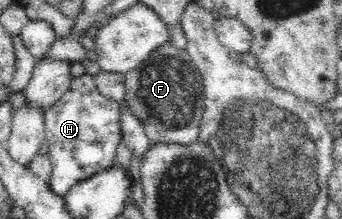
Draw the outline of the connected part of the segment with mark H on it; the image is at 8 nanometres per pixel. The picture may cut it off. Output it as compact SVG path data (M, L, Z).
M93 75L74 77L70 88L45 112L44 118L45 139L53 166L48 184L55 196L64 197L76 183L117 164L116 151L123 139L120 103L107 99L97 89Z

